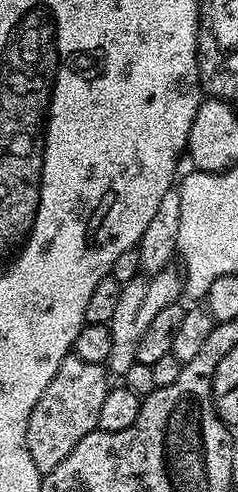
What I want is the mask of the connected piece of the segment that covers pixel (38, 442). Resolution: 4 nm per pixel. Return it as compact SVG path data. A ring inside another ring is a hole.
M72 352L63 364L59 364L59 372L51 376L51 384L47 384L27 420L27 452L31 452L31 460L35 460L35 468L39 468L43 476L49 474L55 464L61 463L83 436L98 429L99 408L109 389L111 375L104 365L79 360L79 356Z

